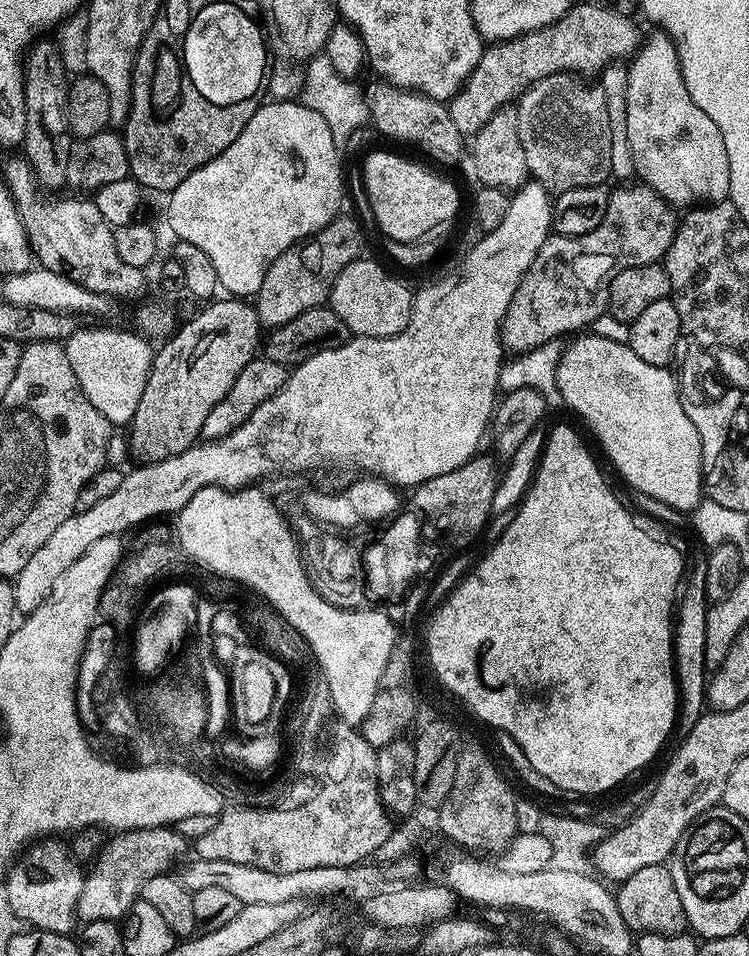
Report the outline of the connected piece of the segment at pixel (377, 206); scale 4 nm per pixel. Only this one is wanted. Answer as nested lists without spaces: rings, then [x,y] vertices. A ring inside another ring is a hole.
[[[392,152],[370,153],[362,163],[362,171],[370,210],[374,210],[375,227],[380,228],[382,237],[406,243],[442,222],[457,219],[460,192],[446,177]]]

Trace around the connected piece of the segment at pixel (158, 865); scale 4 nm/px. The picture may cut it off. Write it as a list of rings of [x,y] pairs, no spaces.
[[[172,826],[134,828],[130,832],[116,834],[113,837],[113,840],[111,837],[101,847],[100,855],[85,875],[82,894],[76,907],[77,917],[81,921],[119,921],[127,916],[132,910],[132,905],[141,899],[143,890],[151,879],[171,873],[172,867],[185,859],[184,851],[187,848],[189,851],[190,848],[189,841]]]

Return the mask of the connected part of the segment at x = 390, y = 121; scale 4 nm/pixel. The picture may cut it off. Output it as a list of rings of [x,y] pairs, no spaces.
[[[375,82],[366,88],[366,103],[370,124],[373,124],[384,136],[389,136],[392,140],[401,140],[404,144],[413,144],[416,148],[421,148],[432,160],[437,160],[440,164],[452,164],[460,156],[460,151],[465,151],[466,140],[460,135],[458,126],[450,122],[450,114],[447,107],[441,101],[431,100],[429,96],[424,96],[421,92],[413,92],[406,88],[396,88],[387,82]]]

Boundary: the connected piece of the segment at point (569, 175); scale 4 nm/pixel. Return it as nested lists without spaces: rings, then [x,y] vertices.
[[[578,72],[550,74],[527,88],[515,105],[518,138],[522,138],[531,179],[556,194],[578,186],[608,184],[612,176],[606,97],[599,83],[588,80]]]

